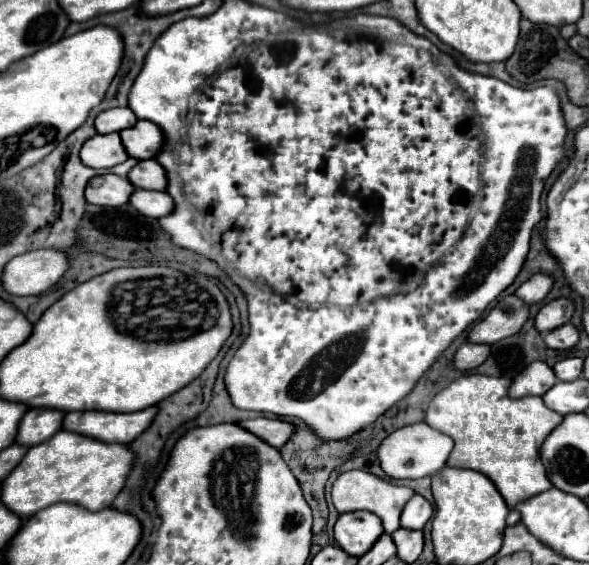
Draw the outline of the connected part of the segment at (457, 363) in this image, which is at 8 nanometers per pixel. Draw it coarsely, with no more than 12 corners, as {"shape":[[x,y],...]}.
{"shape":[[465,343],[451,367],[471,371],[483,363],[489,345]]}

